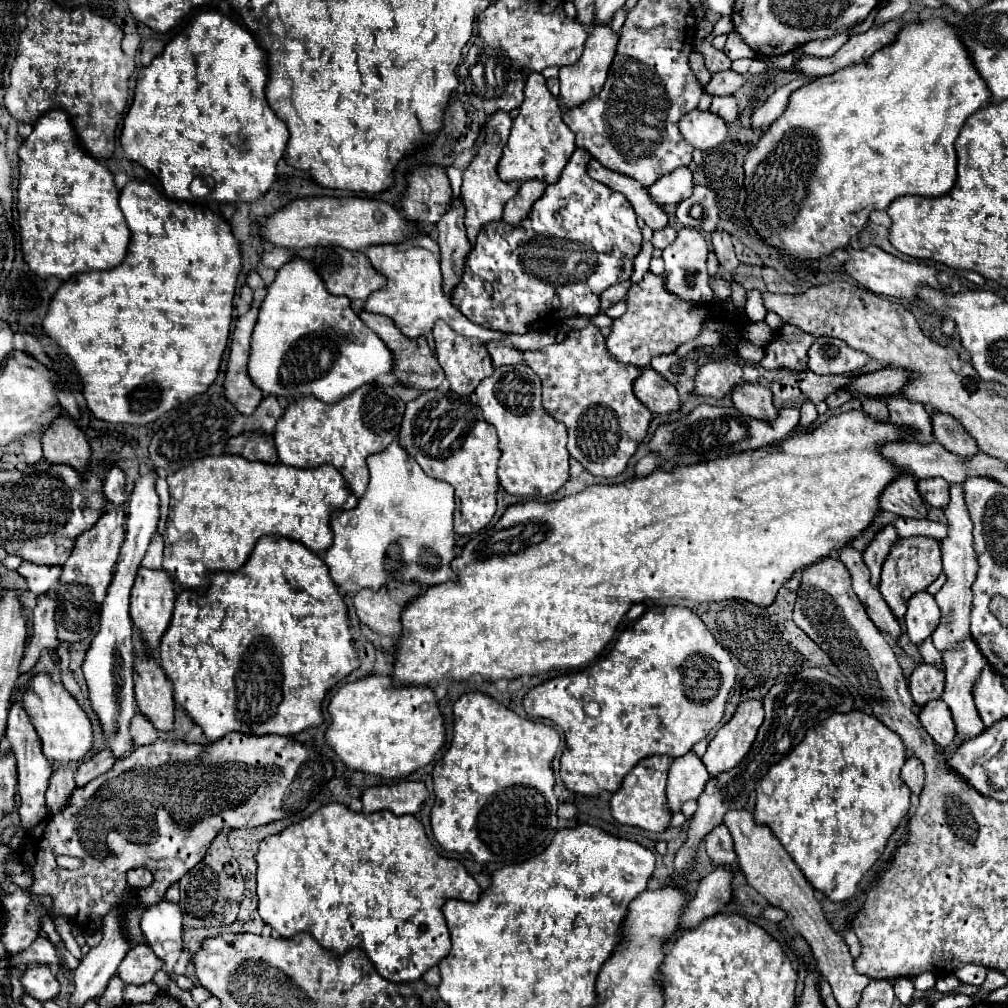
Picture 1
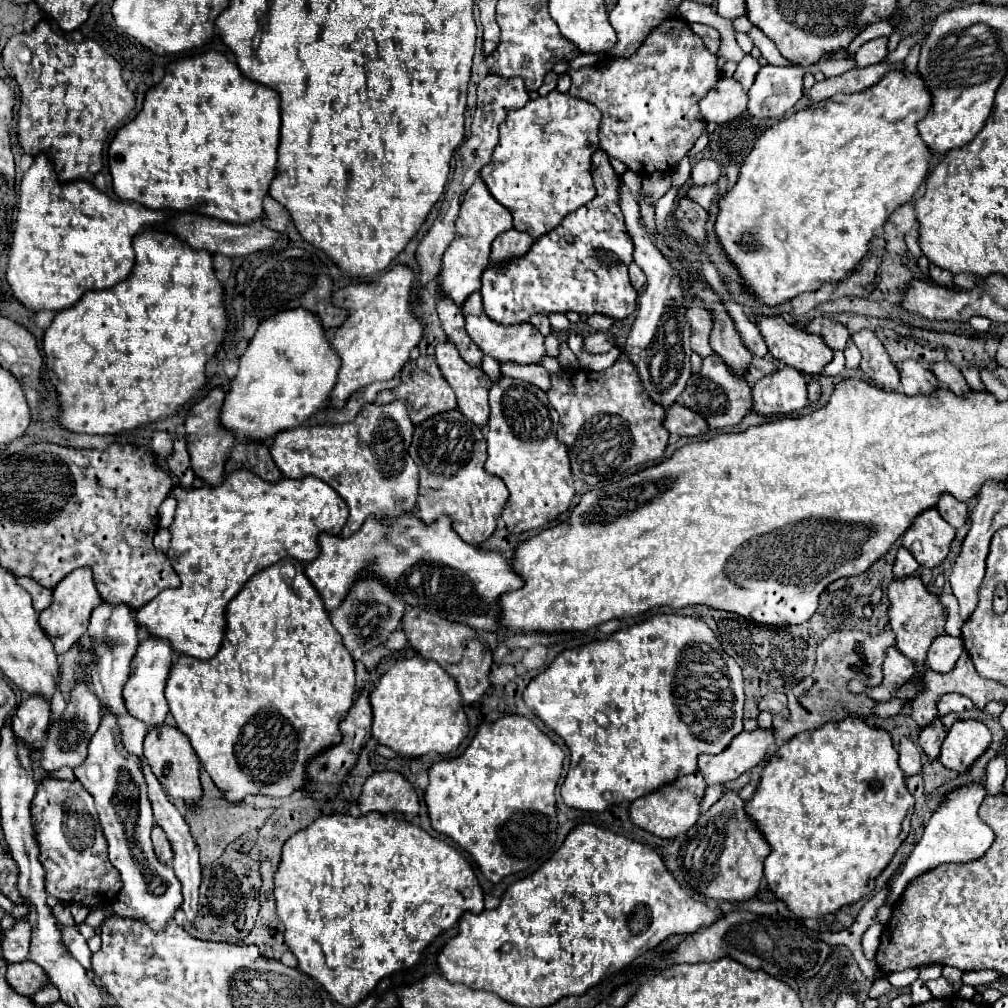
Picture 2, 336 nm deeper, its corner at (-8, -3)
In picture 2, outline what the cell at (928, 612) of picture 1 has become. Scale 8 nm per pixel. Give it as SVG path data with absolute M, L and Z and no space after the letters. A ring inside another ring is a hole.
M939 636L937 640L933 640L933 644L929 648L927 664L935 672L951 672L955 668L957 658L961 656L961 652L963 652L961 638Z

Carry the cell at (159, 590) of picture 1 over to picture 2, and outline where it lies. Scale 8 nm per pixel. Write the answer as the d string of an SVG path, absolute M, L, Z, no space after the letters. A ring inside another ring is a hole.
M149 636L147 640L143 640L139 644L139 648L131 660L131 674L123 688L123 700L125 700L125 706L129 708L129 712L133 712L133 716L137 716L149 728L157 728L157 726L165 724L165 718L169 714L169 704L165 700L163 690L165 690L165 682L169 678L173 660L175 660L175 656L173 656L173 650L169 648L169 644L165 644L165 640L153 640L153 636Z

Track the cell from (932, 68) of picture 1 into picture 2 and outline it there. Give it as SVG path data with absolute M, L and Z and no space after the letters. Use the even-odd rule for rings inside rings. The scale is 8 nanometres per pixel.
M895 70L885 74L885 78L875 84L873 88L867 88L857 94L837 94L825 102L813 104L805 110L799 110L791 114L789 118L773 124L763 132L763 136L757 140L751 154L745 158L745 164L739 170L737 184L725 192L719 198L719 214L715 218L715 234L723 248L723 254L729 262L733 262L745 280L743 286L749 294L757 298L757 302L765 306L777 306L783 304L803 292L815 292L827 282L841 282L867 254L869 242L873 238L873 230L883 226L887 218L905 202L913 200L919 186L923 184L923 178L927 176L927 164L931 158L929 148L923 144L923 140L917 134L917 122L927 116L929 112L929 92L925 92L925 84L921 84L921 76L917 74L905 74L903 70Z

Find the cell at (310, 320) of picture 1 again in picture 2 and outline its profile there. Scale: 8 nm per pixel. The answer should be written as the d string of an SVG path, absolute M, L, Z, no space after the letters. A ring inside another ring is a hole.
M305 308L279 312L259 324L245 354L239 358L239 372L229 382L219 422L235 438L265 442L277 432L301 426L315 414L337 382L339 360L329 348L321 324Z

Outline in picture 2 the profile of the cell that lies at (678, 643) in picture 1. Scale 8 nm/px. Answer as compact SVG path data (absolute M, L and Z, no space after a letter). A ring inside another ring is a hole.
M657 614L641 624L633 624L631 628L621 628L613 632L607 640L595 640L589 642L581 648L565 650L561 652L553 664L539 676L535 676L529 686L523 692L523 700L529 708L535 710L535 714L557 734L565 740L565 744L571 750L571 764L569 764L569 774L561 786L561 796L567 806L577 808L577 810L587 810L587 812L603 812L611 804L621 804L621 802L633 802L641 796L647 796L655 790L661 790L665 784L673 784L679 776L687 776L697 772L697 758L699 754L719 754L723 752L731 740L743 732L743 674L739 664L723 650L717 650L721 644L717 642L713 630L703 624L703 620L691 618L691 616L677 616L677 614ZM597 716L605 716L605 724L599 722Z

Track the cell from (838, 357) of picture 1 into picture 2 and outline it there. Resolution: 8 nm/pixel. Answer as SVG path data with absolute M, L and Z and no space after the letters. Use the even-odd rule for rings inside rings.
M825 316L813 318L807 324L807 332L819 334L829 344L829 348L833 348L833 350L845 350L847 342L849 342L849 330L841 322L825 318Z

